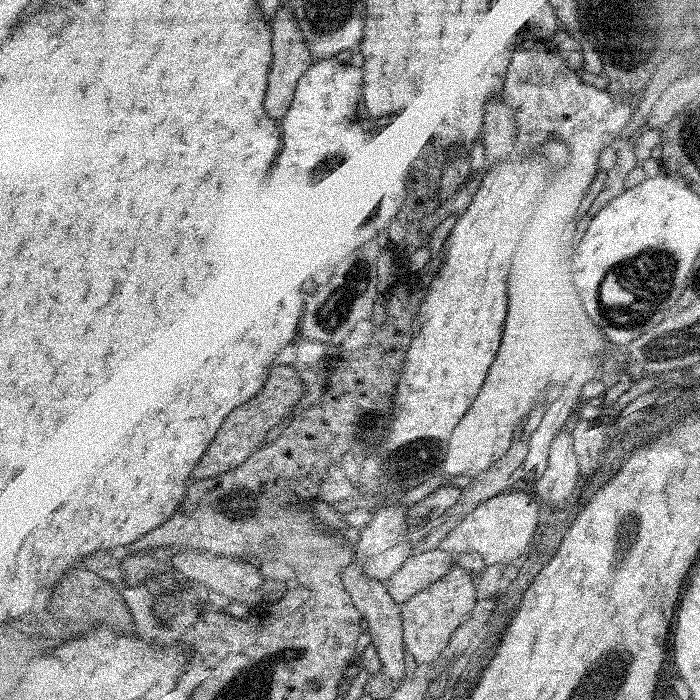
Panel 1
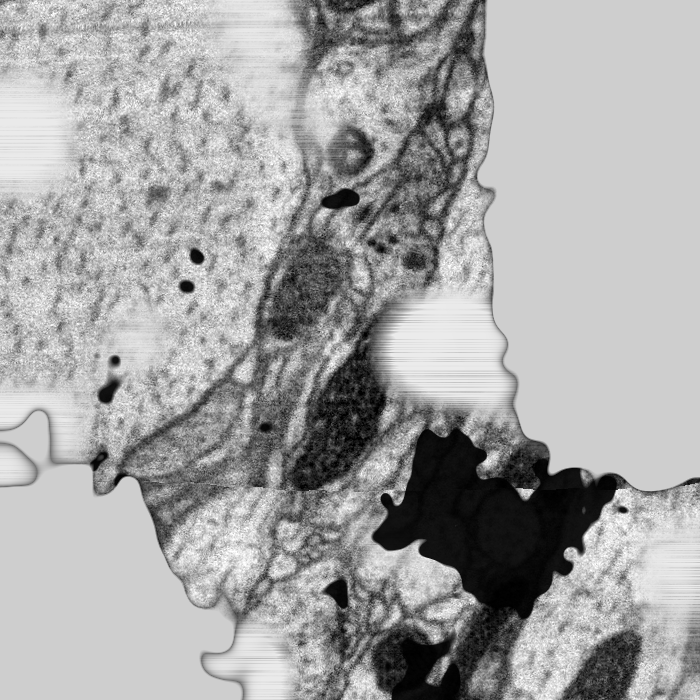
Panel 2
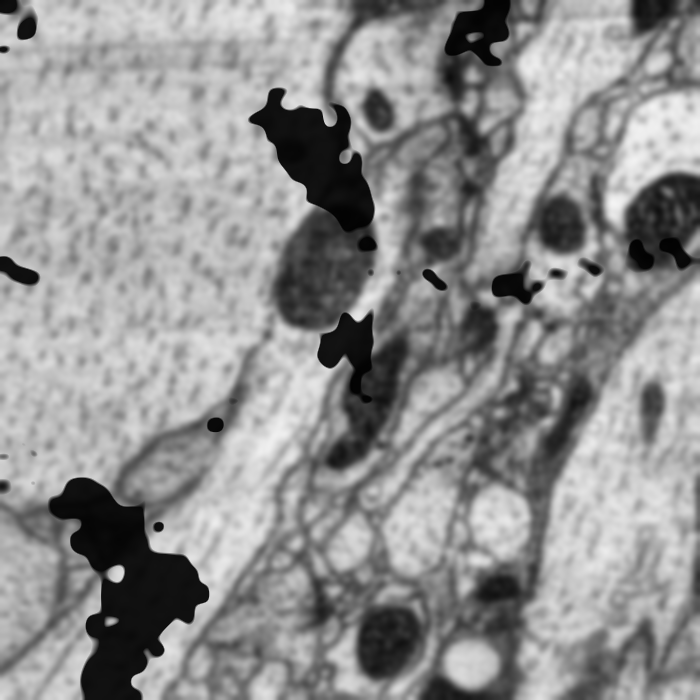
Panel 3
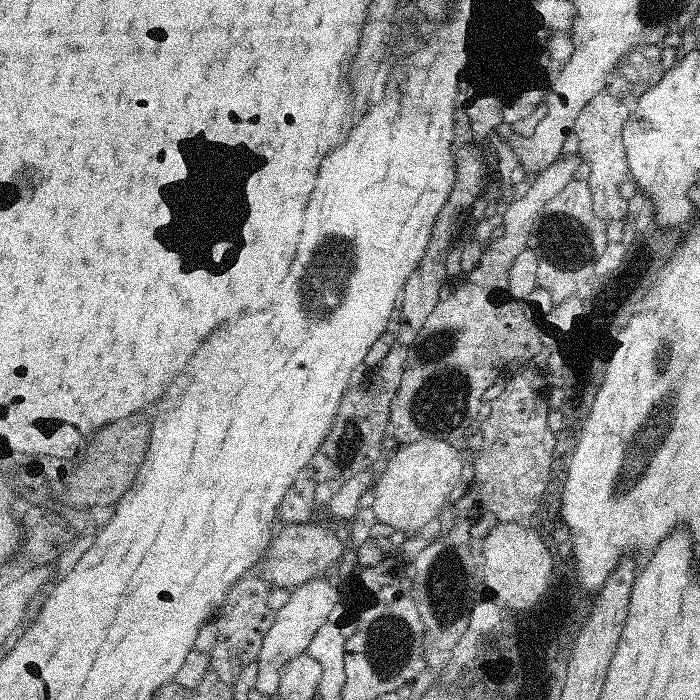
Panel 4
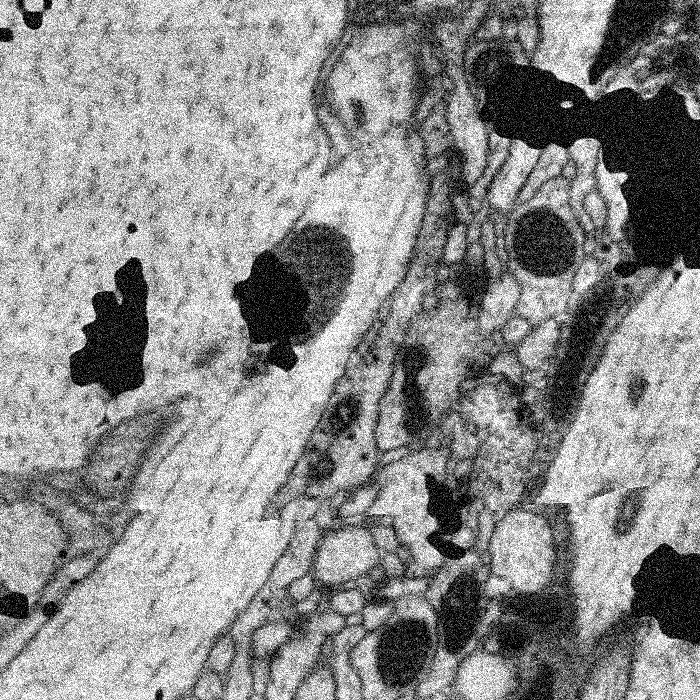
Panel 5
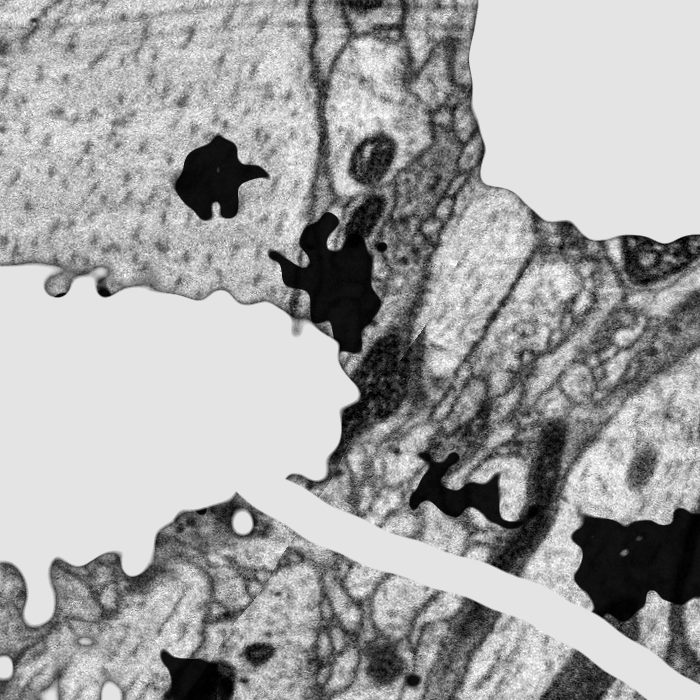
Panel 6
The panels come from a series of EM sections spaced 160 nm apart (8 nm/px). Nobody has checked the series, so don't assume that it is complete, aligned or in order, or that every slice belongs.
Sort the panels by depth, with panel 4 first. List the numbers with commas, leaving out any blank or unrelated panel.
4, 5, 3, 2, 6, 1

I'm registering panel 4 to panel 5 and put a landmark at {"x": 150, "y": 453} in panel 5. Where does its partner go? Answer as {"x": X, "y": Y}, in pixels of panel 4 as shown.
{"x": 167, "y": 452}

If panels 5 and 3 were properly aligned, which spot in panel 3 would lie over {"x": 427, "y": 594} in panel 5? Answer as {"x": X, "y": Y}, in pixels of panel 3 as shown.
{"x": 413, "y": 578}

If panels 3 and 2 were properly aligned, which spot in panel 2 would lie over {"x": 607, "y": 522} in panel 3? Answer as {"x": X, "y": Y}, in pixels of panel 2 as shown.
{"x": 624, "y": 538}

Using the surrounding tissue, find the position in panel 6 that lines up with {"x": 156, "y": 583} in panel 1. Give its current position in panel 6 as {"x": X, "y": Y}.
{"x": 140, "y": 587}

